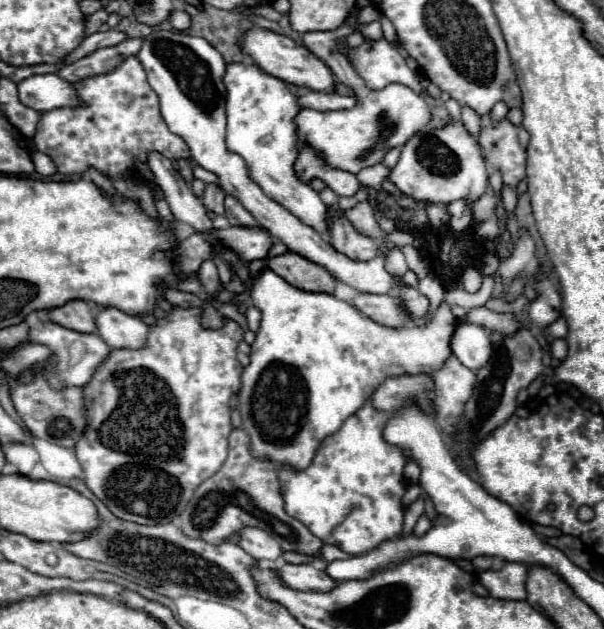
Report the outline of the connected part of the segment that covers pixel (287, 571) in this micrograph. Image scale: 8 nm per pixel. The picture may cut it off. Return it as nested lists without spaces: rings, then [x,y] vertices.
[[[285,563],[275,569],[277,577],[281,579],[283,585],[299,591],[329,591],[335,587],[335,581],[325,575],[325,571],[317,569],[315,565],[291,565]]]

